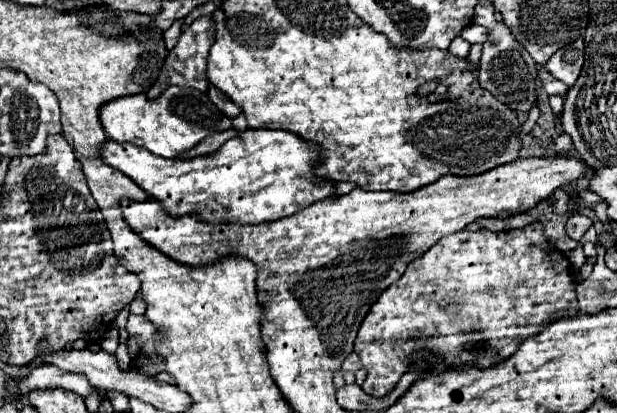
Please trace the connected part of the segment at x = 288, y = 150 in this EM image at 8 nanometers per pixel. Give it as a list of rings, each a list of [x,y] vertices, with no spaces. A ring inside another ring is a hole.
[[[246,129],[228,139],[216,153],[196,159],[164,159],[136,145],[120,145],[106,139],[100,157],[106,165],[128,175],[154,201],[164,205],[170,217],[196,215],[208,223],[258,225],[290,216],[334,193],[334,185],[314,185],[314,167],[320,147],[300,141],[288,131]]]

